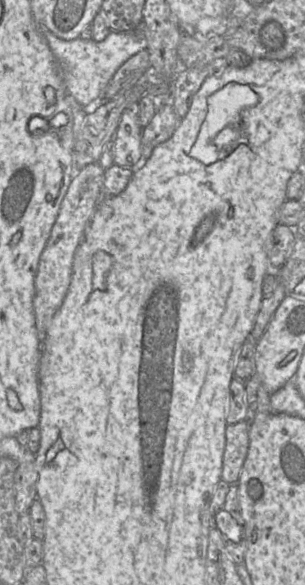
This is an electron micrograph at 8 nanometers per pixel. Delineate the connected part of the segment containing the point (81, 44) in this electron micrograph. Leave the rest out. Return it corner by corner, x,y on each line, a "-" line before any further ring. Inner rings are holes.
39,24
38,27
57,61
68,94
85,108
101,102
104,90
114,73
129,58
145,48
142,26
140,29
131,32
111,31
101,42
80,38
64,40

